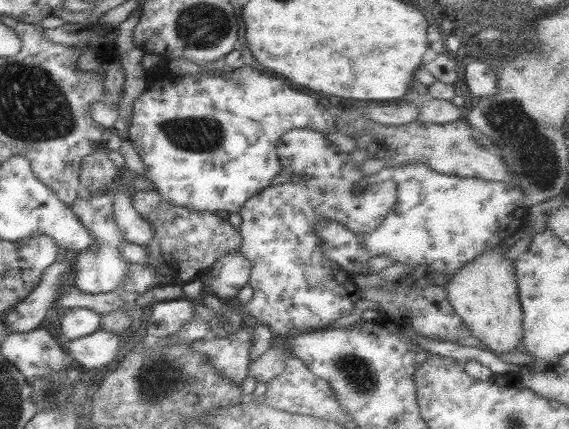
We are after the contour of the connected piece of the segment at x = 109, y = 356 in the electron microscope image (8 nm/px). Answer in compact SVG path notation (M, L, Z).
M98 330L86 336L62 342L62 345L68 358L76 367L80 369L80 366L84 366L84 370L100 372L100 370L109 369L115 363L118 336Z

